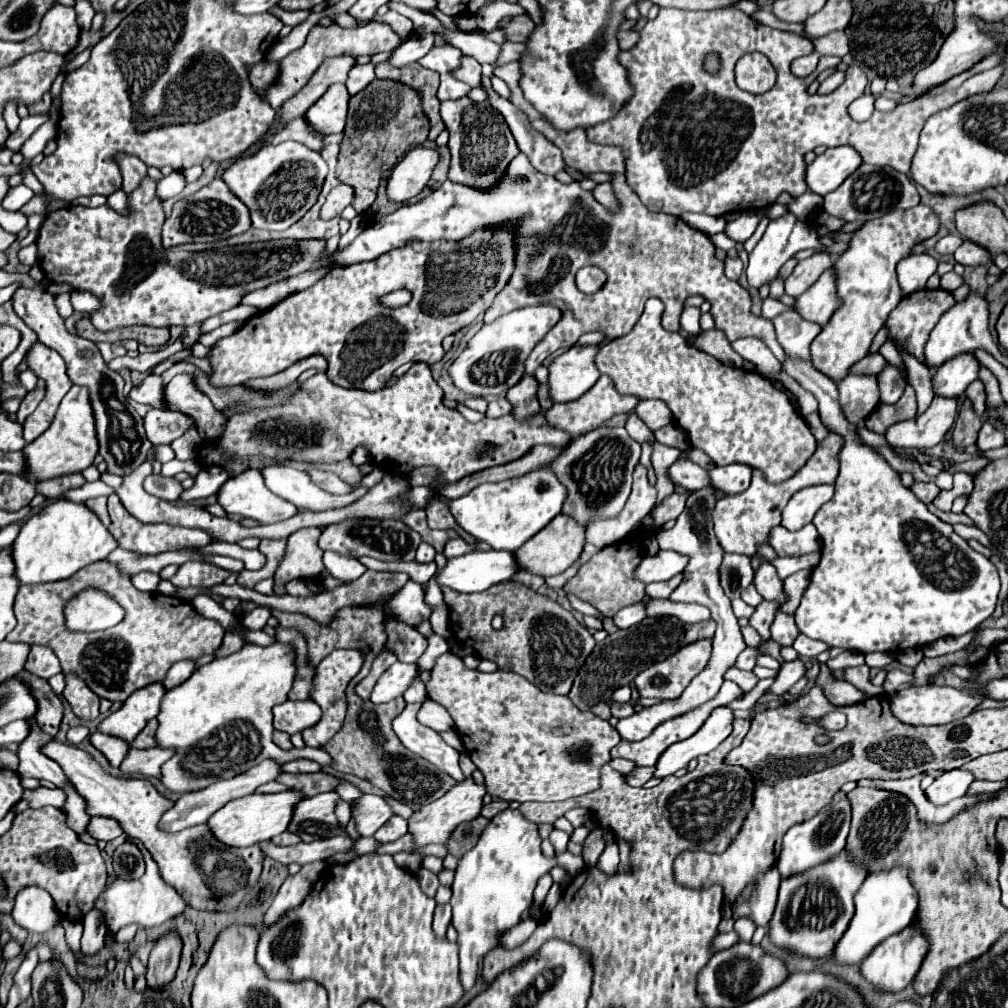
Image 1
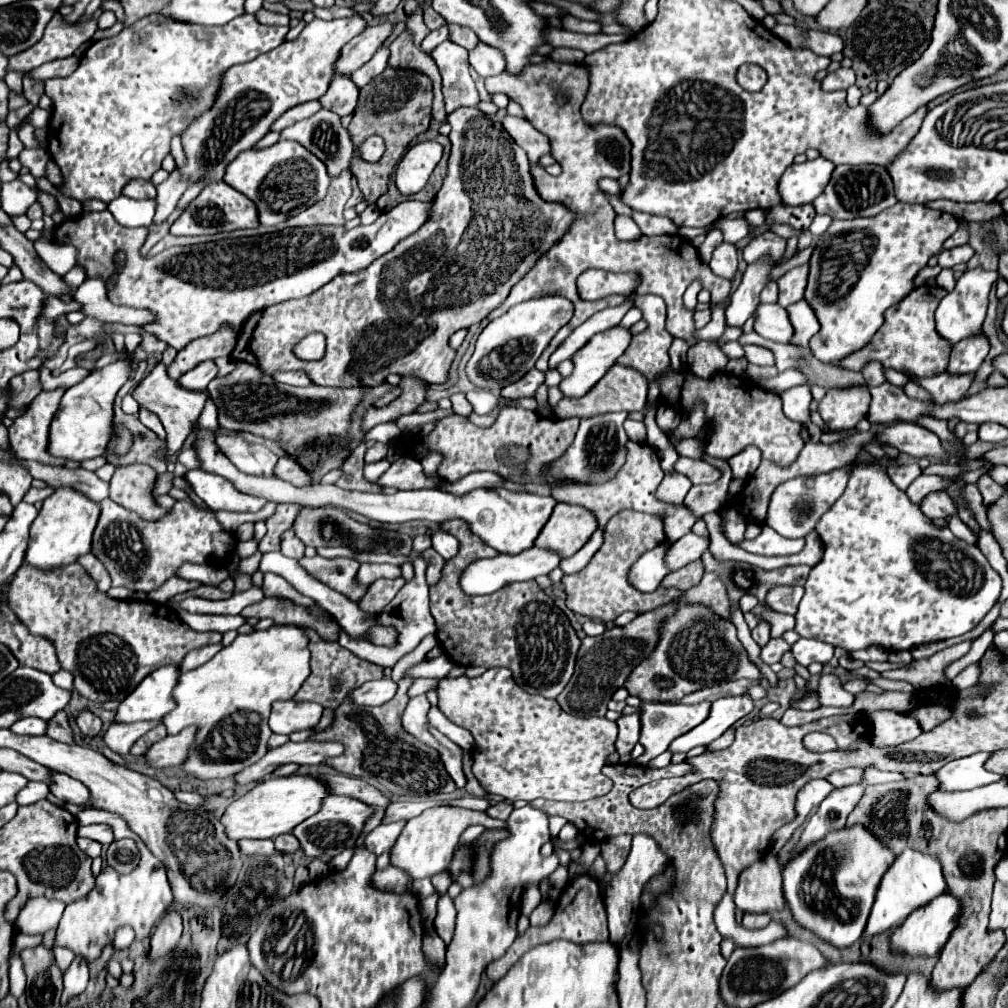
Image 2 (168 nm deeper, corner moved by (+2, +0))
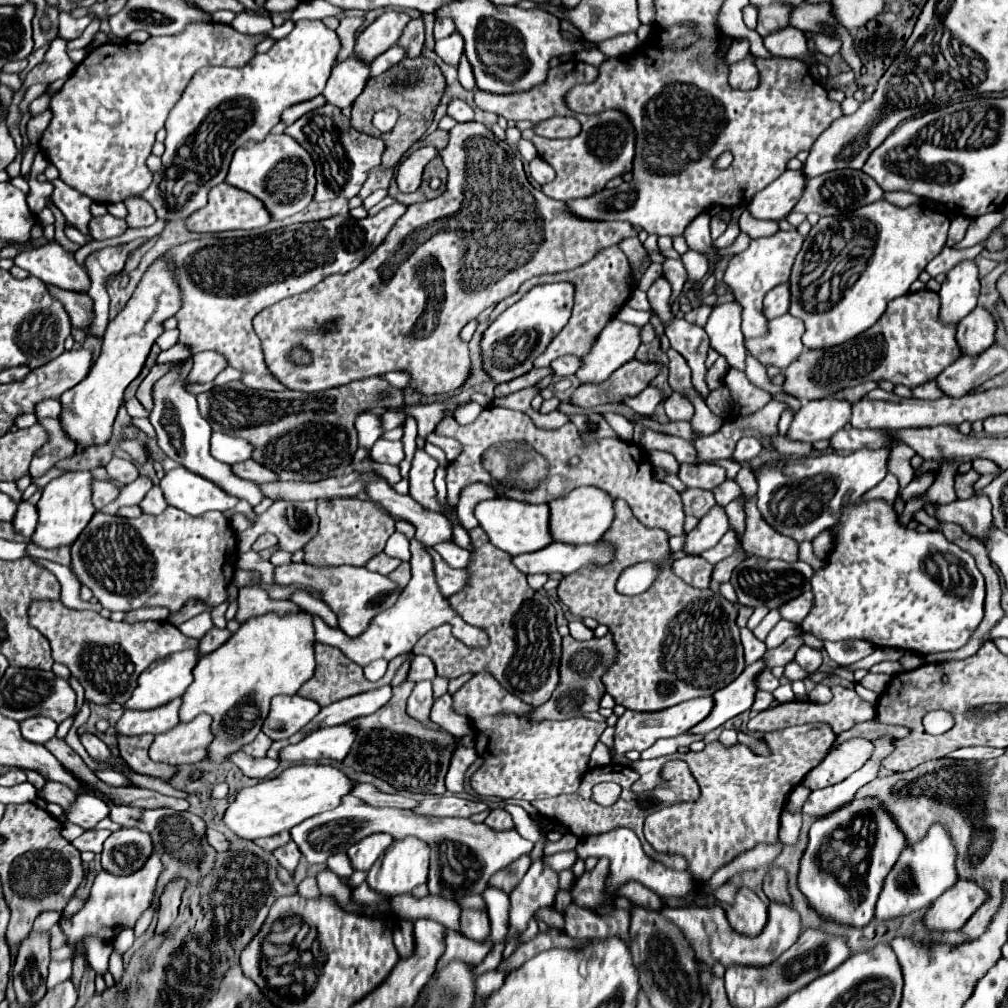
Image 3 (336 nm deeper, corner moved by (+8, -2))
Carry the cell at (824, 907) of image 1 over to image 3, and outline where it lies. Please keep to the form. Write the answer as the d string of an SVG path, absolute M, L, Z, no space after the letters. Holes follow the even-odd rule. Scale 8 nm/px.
M853 799L811 825L809 845L801 859L799 887L823 917L863 927L873 919L883 879L907 845L905 833L879 799Z

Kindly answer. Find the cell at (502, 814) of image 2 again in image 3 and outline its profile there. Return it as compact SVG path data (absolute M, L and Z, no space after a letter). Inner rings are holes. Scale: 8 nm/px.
M493 809L491 815L485 819L485 825L489 825L495 831L509 831L515 829L515 823L511 819L511 815L505 809Z

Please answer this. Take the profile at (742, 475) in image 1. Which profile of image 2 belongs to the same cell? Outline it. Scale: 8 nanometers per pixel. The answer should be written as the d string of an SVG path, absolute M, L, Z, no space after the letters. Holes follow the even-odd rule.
M747 447L743 453L737 453L729 459L733 479L749 479L761 463L761 451L757 447Z

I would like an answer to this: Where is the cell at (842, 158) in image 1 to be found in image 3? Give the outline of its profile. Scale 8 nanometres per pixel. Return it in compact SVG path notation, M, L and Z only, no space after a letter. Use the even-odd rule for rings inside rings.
M785 171L781 177L777 177L773 183L769 183L763 191L759 191L751 199L747 211L755 219L779 221L799 201L803 187L805 187L805 179L803 175L799 175L799 171Z

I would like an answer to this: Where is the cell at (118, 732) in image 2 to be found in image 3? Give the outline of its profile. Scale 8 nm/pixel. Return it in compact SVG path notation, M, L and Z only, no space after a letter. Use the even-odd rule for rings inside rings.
M181 697L151 711L135 711L135 709L125 711L117 723L117 733L125 733L125 735L165 733L175 725L179 725L179 707L181 707Z

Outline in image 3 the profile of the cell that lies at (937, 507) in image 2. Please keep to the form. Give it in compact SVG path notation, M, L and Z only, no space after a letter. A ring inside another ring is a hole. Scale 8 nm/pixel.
M973 497L967 501L953 501L947 505L939 505L937 509L937 519L957 523L967 531L967 535L987 541L991 533L991 503L987 503L987 497Z

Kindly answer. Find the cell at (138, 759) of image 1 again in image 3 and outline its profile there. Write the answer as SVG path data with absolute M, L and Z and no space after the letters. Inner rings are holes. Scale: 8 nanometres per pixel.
M197 715L193 721L179 723L171 731L157 735L149 749L149 757L169 765L197 763L207 759L211 741L211 715Z

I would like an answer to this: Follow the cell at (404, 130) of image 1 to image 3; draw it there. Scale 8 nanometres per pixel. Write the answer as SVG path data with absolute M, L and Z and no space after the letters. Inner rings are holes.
M407 57L407 59L403 59L403 63L397 63L395 67L391 67L383 75L369 79L367 87L363 89L359 99L353 103L351 125L361 133L381 137L385 141L385 153L383 153L381 167L395 167L401 161L403 153L433 123L433 115L435 115L435 109L437 109L443 93L445 93L445 77L443 77L441 69L435 65L435 61L427 59L427 57L415 57L415 59ZM389 105L399 109L399 121L397 121L397 127L393 127L389 133L383 135L379 129L373 127L371 119L373 119L375 111L389 107Z

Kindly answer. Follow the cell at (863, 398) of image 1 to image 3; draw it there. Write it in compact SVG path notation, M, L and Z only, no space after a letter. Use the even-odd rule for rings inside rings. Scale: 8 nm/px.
M819 399L807 401L793 413L793 421L785 433L791 441L815 443L819 439L829 439L839 429L847 425L851 417L851 405L839 399Z

